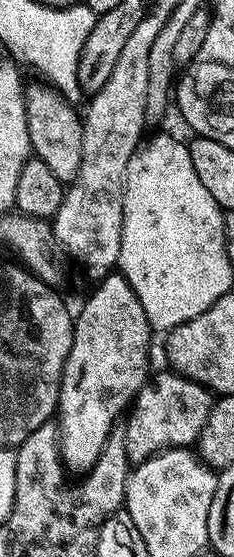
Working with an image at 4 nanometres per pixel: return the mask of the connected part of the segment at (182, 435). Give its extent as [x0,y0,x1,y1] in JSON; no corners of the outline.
[124,371,214,464]

